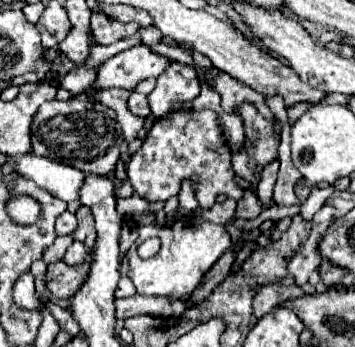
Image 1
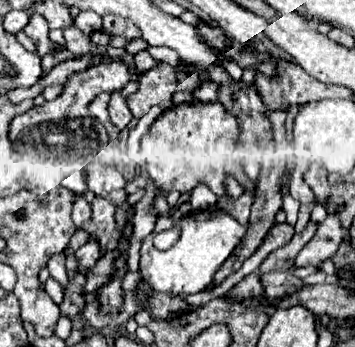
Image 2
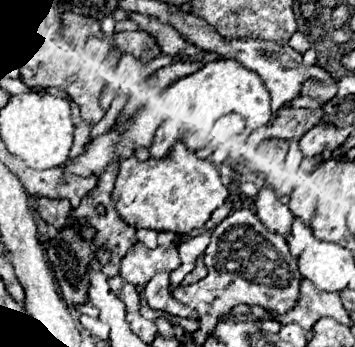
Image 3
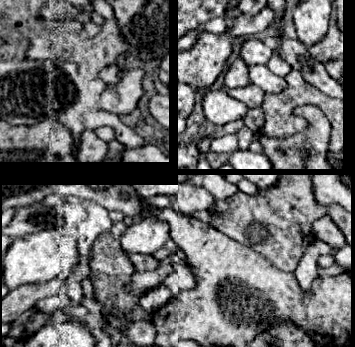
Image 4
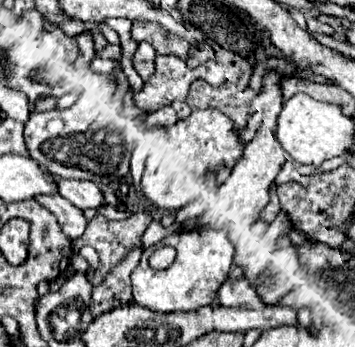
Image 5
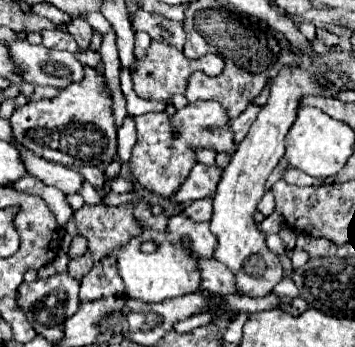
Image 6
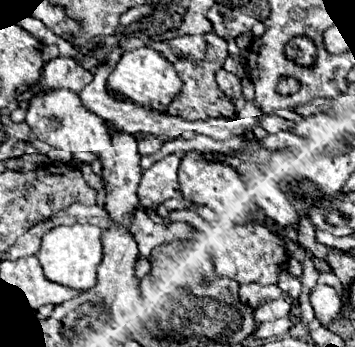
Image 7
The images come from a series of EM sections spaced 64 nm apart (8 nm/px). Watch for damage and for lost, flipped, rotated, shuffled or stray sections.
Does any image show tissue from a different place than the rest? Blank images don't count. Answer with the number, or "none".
4

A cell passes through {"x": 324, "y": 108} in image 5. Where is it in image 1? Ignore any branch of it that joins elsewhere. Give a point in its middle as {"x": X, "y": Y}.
{"x": 327, "y": 142}

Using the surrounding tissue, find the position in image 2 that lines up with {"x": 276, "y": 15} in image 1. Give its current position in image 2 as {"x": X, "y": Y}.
{"x": 260, "y": 22}

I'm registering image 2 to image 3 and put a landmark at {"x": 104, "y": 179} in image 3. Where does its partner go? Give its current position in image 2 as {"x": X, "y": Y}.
{"x": 248, "y": 126}

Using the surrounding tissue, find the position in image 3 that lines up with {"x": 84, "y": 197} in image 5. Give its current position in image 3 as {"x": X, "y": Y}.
{"x": 279, "y": 218}

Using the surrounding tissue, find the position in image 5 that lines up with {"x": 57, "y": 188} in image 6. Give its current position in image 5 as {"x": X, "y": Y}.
{"x": 68, "y": 201}

